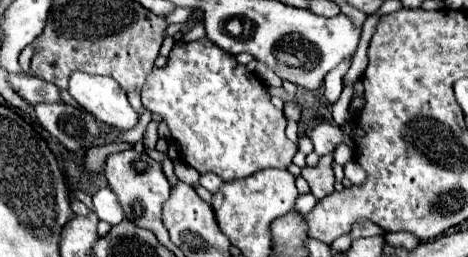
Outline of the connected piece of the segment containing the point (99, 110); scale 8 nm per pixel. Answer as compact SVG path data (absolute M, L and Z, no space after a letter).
M74 72L68 92L86 108L96 120L130 130L138 124L138 112L130 106L126 92L110 76L90 76L86 72Z

